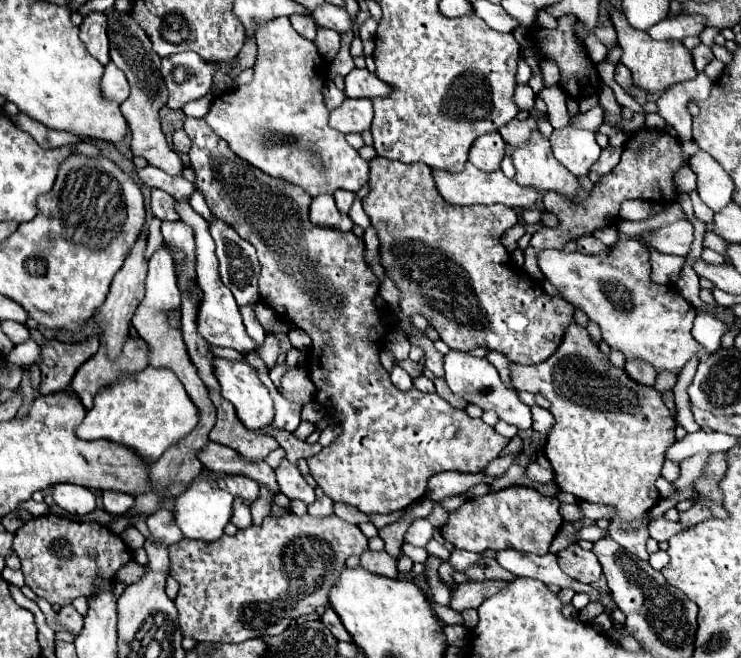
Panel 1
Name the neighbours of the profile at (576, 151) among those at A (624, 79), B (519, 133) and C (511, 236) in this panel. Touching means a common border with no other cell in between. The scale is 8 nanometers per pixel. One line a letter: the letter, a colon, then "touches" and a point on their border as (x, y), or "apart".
A: apart
B: apart
C: apart

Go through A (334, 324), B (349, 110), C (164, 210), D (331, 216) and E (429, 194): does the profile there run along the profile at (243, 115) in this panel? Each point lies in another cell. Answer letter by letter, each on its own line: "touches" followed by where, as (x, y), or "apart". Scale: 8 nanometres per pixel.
A: touches (252, 164)
B: touches (332, 126)
C: apart
D: touches (323, 194)
E: touches (369, 172)

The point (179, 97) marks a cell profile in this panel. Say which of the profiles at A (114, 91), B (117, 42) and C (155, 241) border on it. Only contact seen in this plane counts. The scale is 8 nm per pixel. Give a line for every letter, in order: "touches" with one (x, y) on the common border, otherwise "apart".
A: apart
B: touches (163, 81)
C: apart

